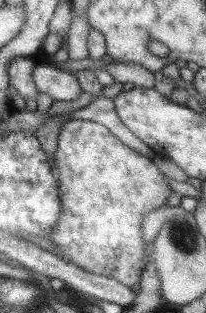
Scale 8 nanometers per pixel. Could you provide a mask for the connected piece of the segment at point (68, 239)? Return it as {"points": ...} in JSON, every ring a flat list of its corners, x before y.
{"points":[[71,119,63,124,58,149,54,154,53,171,63,192,63,220,58,220,48,237,67,257,67,263,96,275,115,279,117,283,133,286,140,282,143,270,143,251,146,243,141,238,143,217,156,208,165,206,172,191,166,176,150,158,125,146,108,128,90,120]]}

